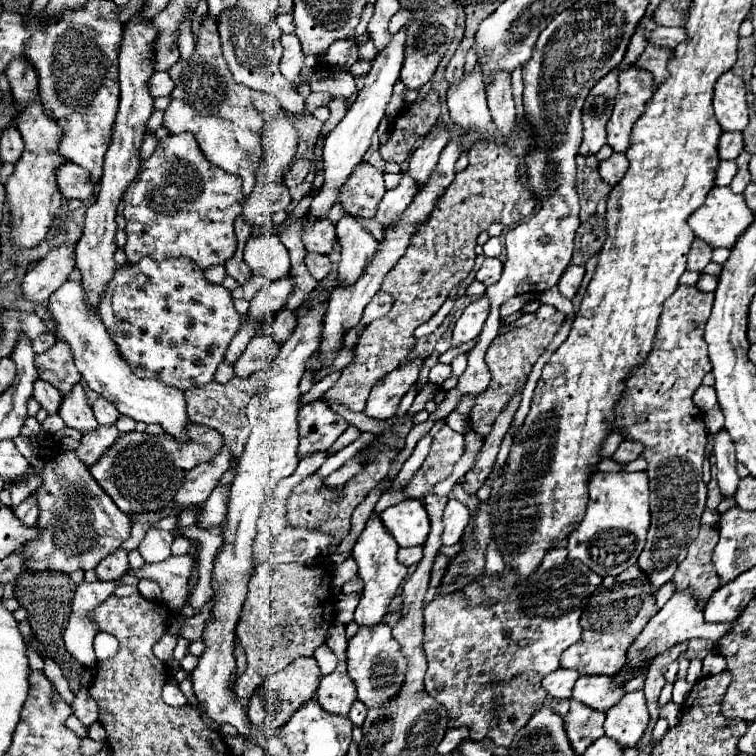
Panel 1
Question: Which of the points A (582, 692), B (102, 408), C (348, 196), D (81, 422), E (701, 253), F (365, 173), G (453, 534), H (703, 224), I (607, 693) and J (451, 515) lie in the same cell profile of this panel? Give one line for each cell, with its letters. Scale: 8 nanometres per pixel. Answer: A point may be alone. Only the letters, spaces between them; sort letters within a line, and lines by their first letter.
A I
B
C F
D
E
G J
H

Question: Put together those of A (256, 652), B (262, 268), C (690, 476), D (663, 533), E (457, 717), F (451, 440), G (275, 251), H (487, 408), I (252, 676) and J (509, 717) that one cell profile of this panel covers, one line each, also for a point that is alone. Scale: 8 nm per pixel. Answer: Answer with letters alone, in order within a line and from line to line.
A I
B G
C D
E J
F
H

